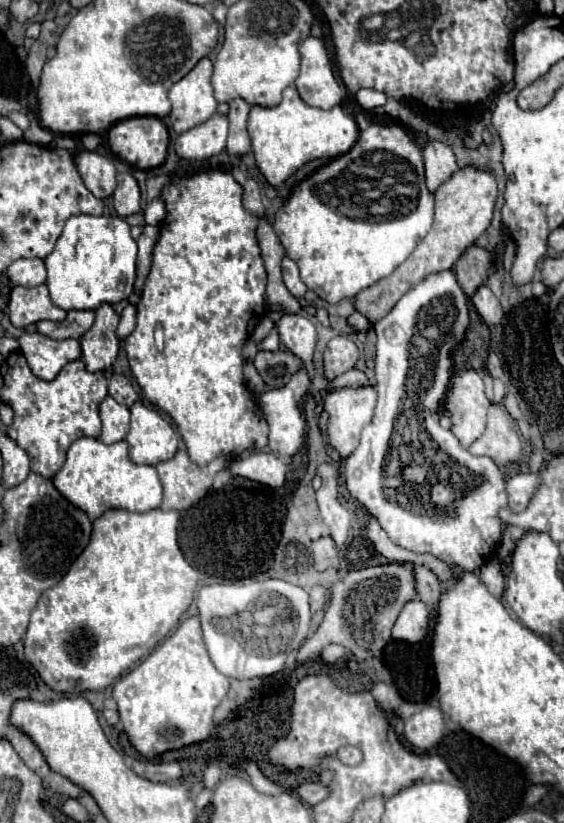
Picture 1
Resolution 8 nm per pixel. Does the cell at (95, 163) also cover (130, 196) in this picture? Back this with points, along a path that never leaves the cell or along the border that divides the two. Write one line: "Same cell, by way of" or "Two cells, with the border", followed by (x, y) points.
Two cells, with the border (111, 200), (111, 197), (113, 196), (117, 184), (117, 171), (119, 169)

